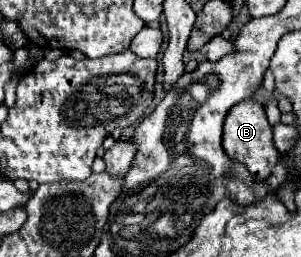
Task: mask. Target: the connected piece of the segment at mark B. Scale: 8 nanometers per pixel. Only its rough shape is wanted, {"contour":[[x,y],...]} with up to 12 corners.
{"contour":[[246,99],[224,121],[222,147],[254,181],[278,163],[264,107]]}

